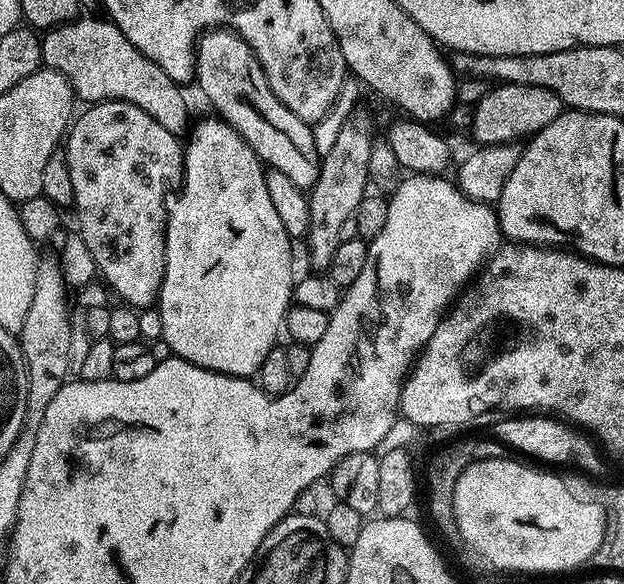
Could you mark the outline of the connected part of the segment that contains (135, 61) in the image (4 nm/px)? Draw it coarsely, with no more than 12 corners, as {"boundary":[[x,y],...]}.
{"boundary":[[109,19],[42,36],[43,65],[90,104],[123,100],[164,130],[185,91]]}

